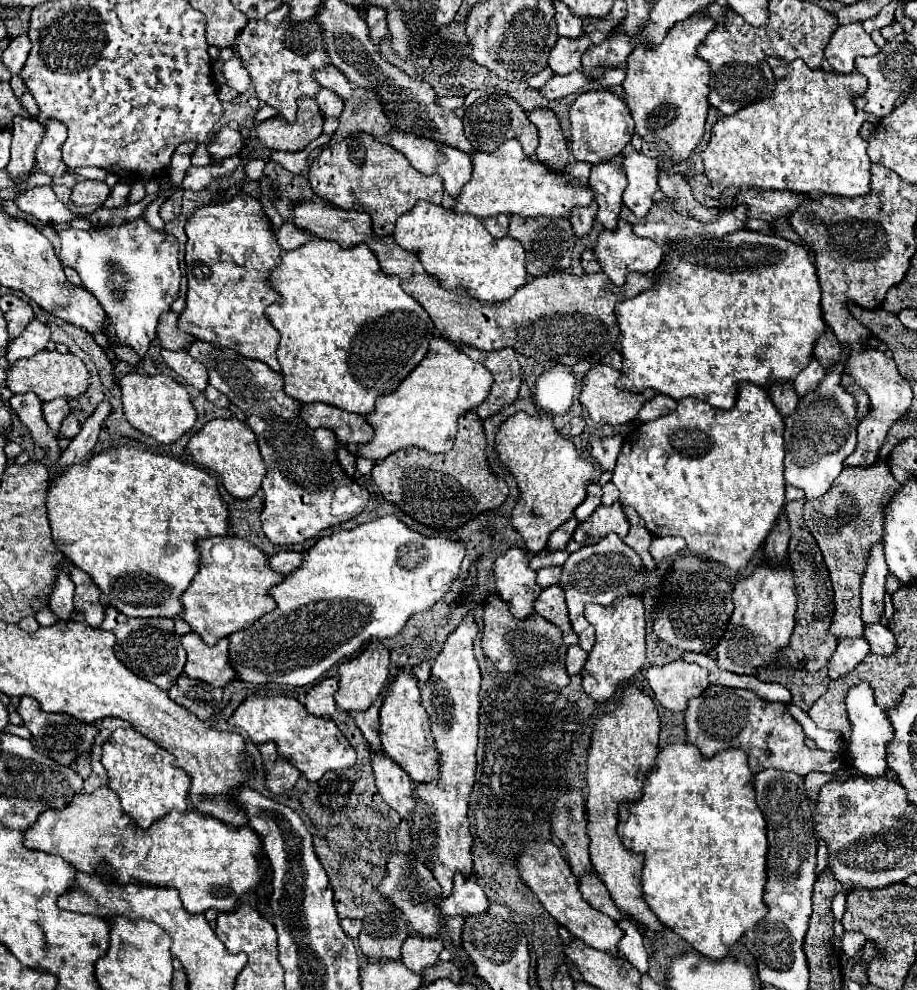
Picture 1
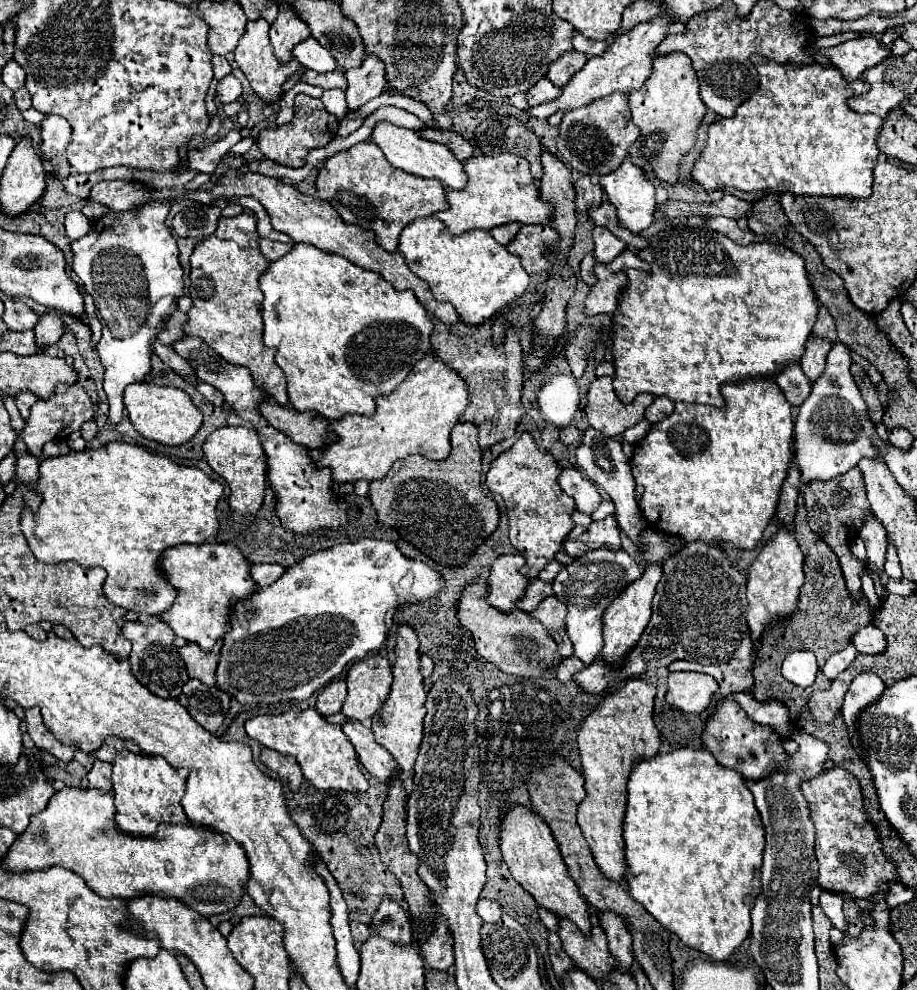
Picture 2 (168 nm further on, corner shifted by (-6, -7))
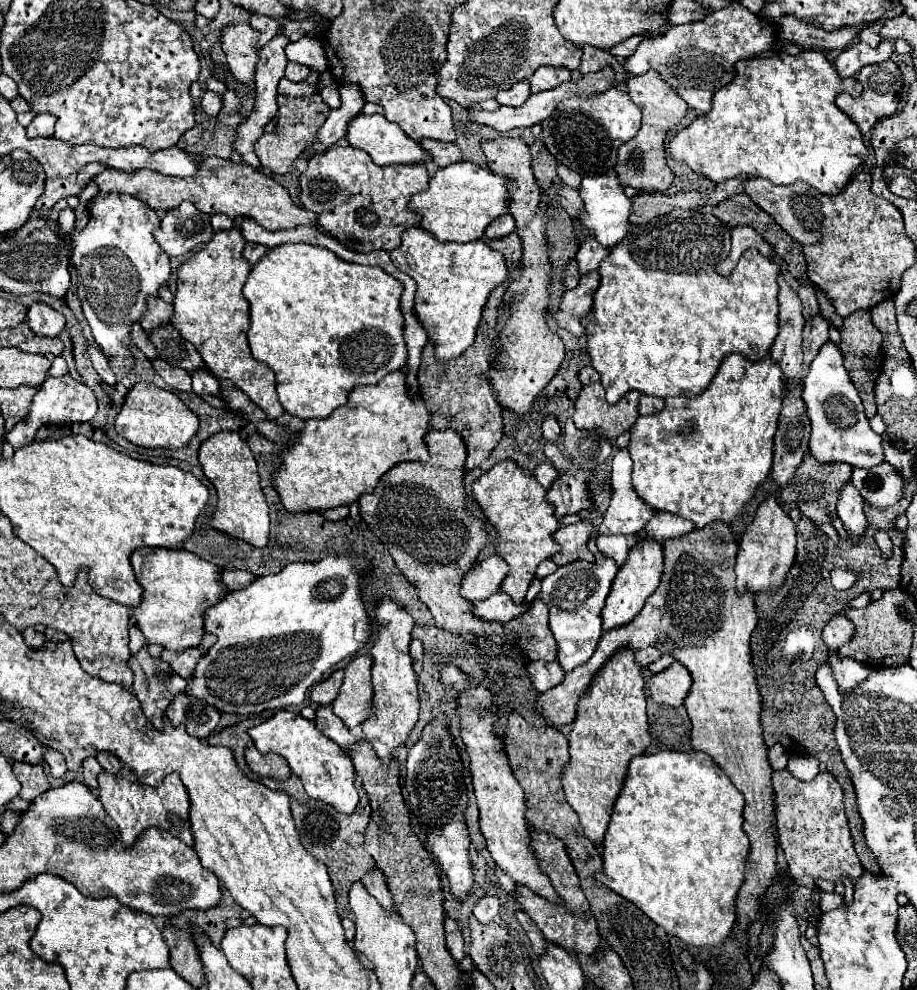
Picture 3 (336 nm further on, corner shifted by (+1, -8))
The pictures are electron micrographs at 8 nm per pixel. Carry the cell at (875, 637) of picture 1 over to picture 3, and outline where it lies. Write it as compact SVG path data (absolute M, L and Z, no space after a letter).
M835 616L825 628L823 628L823 640L829 648L839 650L843 644L847 644L853 638L853 622L847 616Z

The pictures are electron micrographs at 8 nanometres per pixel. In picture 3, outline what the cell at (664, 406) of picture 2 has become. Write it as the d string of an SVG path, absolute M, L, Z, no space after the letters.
M647 394L641 396L641 402L639 402L639 414L655 414L655 412L661 412L661 408L663 408L663 398L647 396Z

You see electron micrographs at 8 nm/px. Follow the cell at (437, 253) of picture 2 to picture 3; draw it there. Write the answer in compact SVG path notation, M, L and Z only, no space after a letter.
M413 226L403 232L401 246L391 252L391 260L401 272L409 274L417 282L415 312L423 322L429 340L437 344L435 352L439 360L457 358L473 344L489 292L493 292L497 284L509 282L505 258L483 240L441 244L421 226Z

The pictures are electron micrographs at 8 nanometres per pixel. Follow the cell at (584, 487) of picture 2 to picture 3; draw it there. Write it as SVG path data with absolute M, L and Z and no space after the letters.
M541 464L541 466L537 466L537 468L535 468L535 476L537 476L537 482L539 482L545 490L549 490L549 488L555 484L555 480L557 480L557 472L555 472L555 468L553 468L551 464Z

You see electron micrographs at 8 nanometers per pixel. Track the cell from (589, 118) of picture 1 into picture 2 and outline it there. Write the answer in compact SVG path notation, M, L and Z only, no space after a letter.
M606 95L588 107L566 111L558 129L560 135L556 139L556 149L570 167L584 175L608 175L616 171L628 155L628 147L640 135L638 127L632 123L628 95Z

